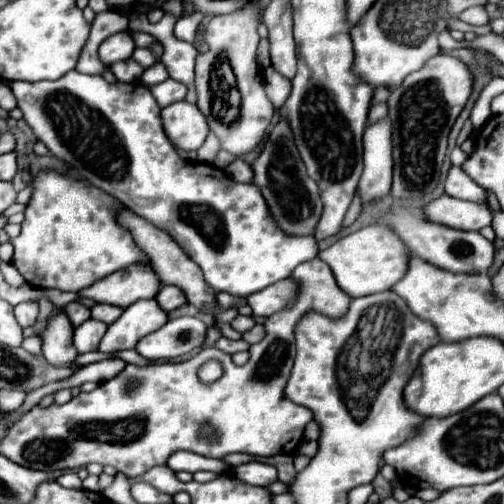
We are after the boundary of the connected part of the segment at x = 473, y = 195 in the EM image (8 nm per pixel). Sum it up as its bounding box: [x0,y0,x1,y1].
[446,167,488,203]

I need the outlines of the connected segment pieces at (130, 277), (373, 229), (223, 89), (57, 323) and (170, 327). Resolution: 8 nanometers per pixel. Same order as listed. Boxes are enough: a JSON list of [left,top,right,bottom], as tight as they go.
[[78,265,160,307],[318,225,410,297],[196,1,274,157],[42,313,76,367],[136,317,206,359]]

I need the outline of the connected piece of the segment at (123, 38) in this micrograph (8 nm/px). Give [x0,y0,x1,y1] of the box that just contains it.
[98,31,136,67]

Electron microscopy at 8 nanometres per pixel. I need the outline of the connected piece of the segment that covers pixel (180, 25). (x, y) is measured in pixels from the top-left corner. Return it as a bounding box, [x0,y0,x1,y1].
[174,13,204,43]

